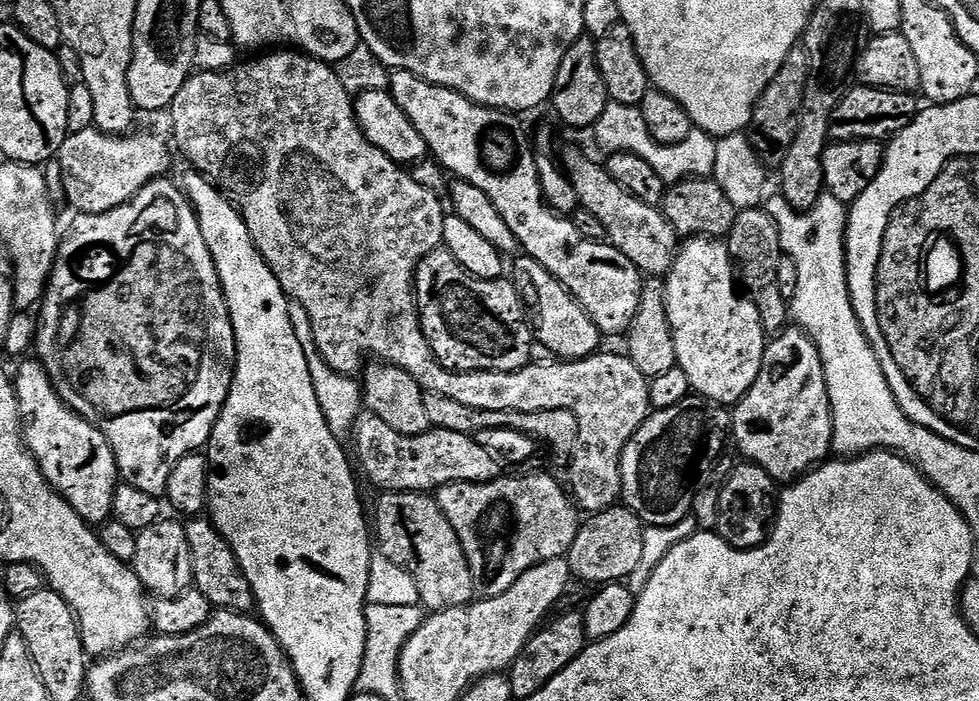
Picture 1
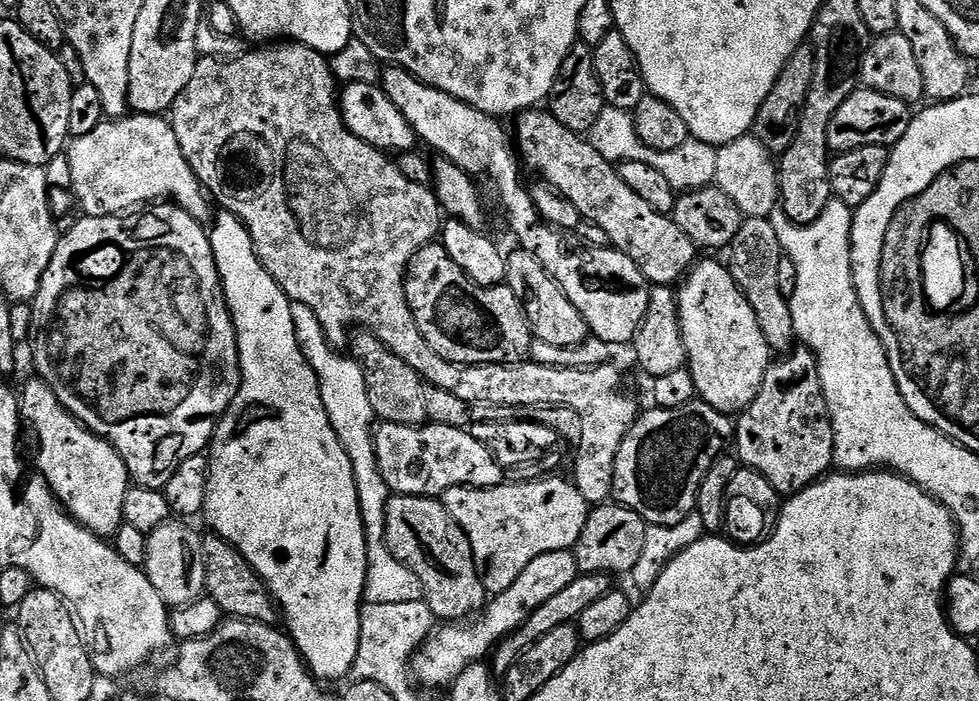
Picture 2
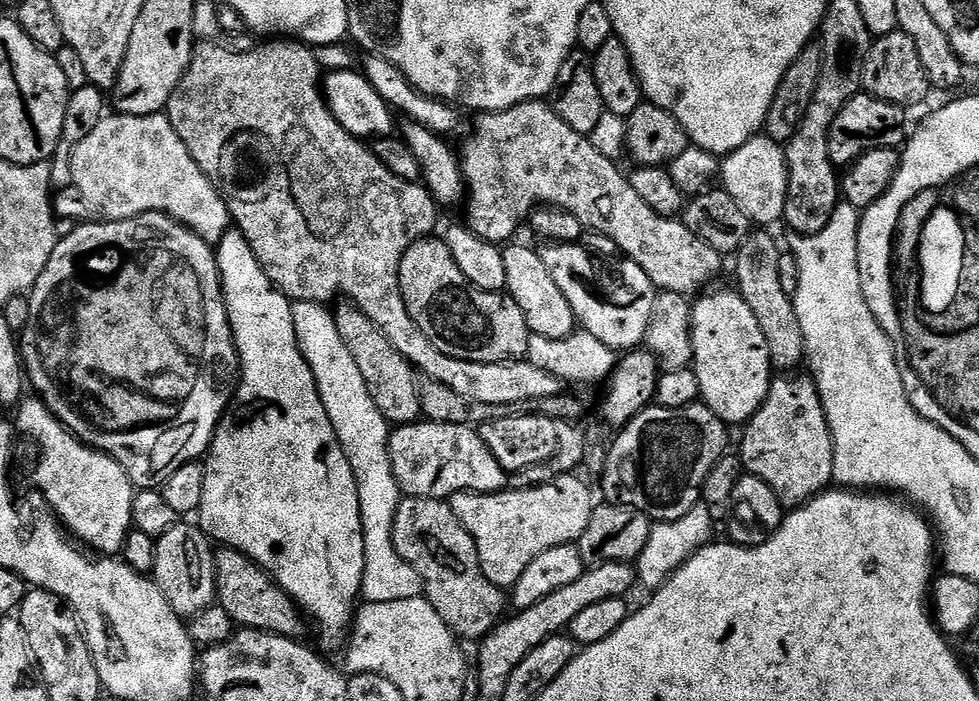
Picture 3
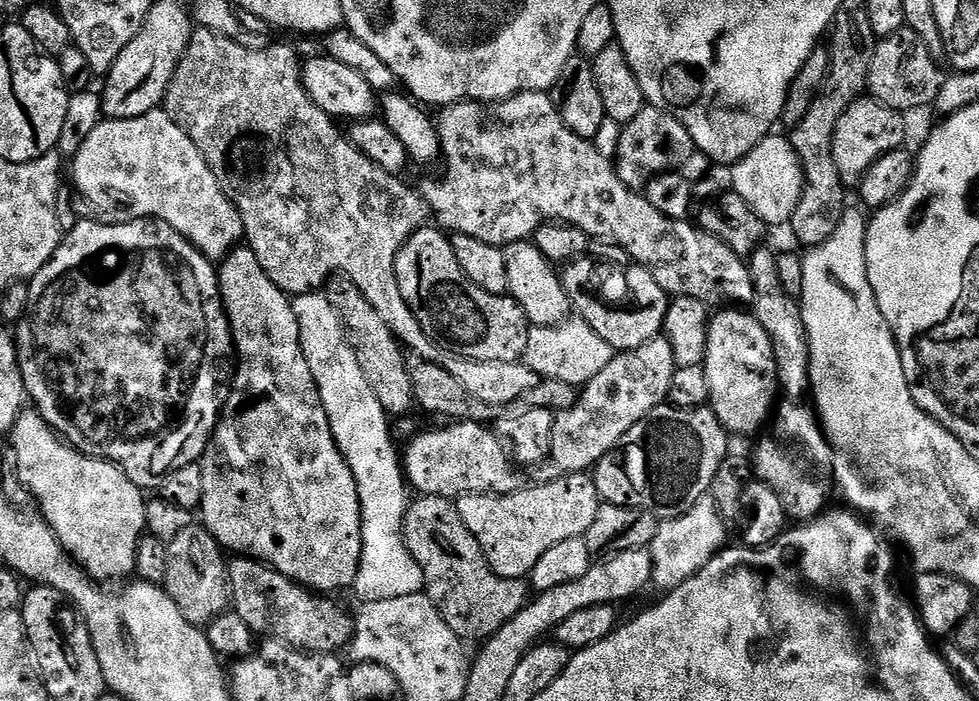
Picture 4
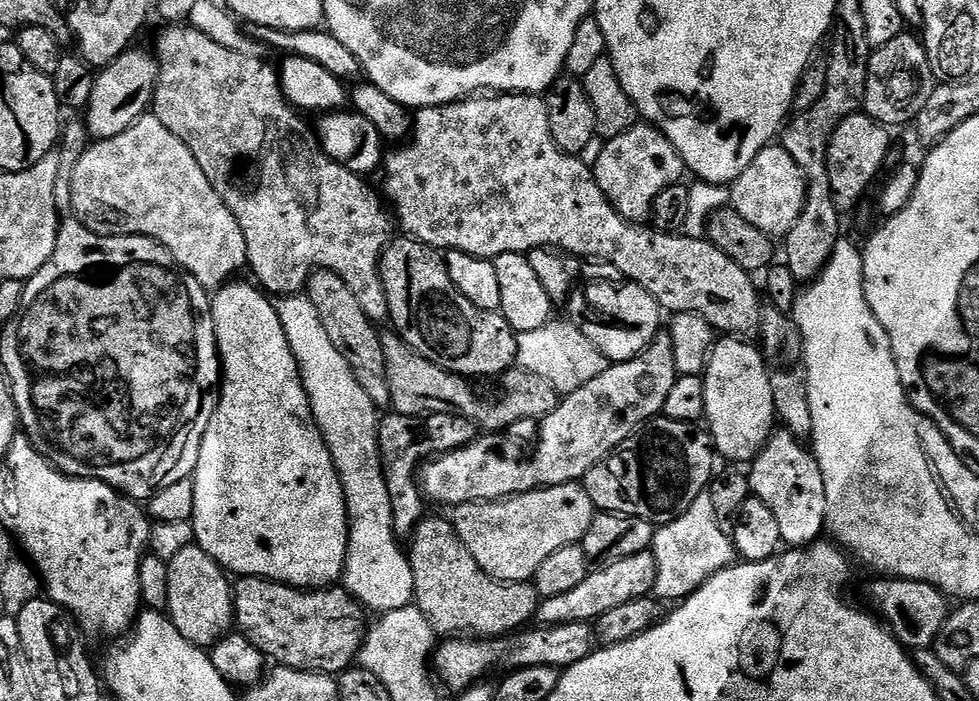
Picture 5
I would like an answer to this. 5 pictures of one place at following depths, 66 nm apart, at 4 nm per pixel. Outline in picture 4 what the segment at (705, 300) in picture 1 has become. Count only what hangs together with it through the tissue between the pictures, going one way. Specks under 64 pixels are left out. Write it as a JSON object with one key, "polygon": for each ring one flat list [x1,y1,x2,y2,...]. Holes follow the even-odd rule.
{"polygon":[[720,310,720,312,711,317,708,322,708,341,706,342,706,354,704,355,704,362,702,367,706,370,706,382,710,386,710,394,708,399,712,409,712,415,718,418,718,422,724,427,725,432,736,436,748,436,759,433,761,429,769,423,770,417,774,412,774,405,777,403,778,397,778,381,776,378,776,363,774,362,774,346,770,342,770,334,766,334,764,327,758,323,756,317,748,310]]}

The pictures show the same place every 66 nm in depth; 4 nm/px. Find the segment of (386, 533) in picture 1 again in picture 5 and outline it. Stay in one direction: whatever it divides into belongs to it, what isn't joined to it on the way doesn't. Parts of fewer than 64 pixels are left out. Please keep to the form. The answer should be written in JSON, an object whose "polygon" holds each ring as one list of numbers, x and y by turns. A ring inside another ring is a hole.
{"polygon":[[429,515,416,525,414,537,416,541,410,548,414,578,416,579,415,603,421,611,428,615,437,629,444,634,504,634,507,628,519,629,533,619,538,607,538,588,532,582,501,583,480,567,475,554,460,540,460,533,451,519,443,520,440,516]]}

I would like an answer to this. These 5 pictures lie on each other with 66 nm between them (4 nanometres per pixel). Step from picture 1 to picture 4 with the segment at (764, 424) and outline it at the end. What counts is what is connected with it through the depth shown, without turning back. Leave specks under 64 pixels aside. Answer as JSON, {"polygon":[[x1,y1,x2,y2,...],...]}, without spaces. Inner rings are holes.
{"polygon":[[785,399,783,403,775,409,770,423,759,433,760,441,756,444,756,453,751,453,750,463,754,469,755,479,770,486,770,490,778,494,789,521,807,522,816,519,829,507,828,491,833,491,834,488,832,448,828,445,828,437,824,434,819,415,809,405,808,409,804,402,790,399]]}

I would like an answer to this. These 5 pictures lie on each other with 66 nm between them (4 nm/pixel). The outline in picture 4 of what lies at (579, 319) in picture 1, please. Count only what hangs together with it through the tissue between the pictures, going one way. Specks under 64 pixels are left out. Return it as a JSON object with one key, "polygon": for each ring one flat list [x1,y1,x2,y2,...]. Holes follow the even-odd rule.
{"polygon":[[531,239,519,240,504,245,504,277,508,279,507,295,518,302,529,325,554,327,563,323,570,315,568,292,563,279,555,272,553,261,543,252,539,243]]}

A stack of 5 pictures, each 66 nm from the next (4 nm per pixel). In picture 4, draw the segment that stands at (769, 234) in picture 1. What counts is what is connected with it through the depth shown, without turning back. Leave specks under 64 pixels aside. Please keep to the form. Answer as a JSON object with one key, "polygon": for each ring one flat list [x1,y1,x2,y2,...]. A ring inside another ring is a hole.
{"polygon":[[761,246,747,257,746,263,753,282,754,298,750,311,756,320,770,334,770,342,774,346,774,362,778,388,787,399,800,400,810,392,810,346,806,326,802,322,802,314,797,297,786,294,782,290,782,282,778,278,777,253,771,252,768,246]]}

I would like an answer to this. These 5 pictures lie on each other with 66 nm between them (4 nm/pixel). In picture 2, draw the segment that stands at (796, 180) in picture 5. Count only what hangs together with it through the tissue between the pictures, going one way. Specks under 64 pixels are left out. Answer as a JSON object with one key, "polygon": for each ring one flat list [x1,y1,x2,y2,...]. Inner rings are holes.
{"polygon":[[752,134,719,145,716,152,718,168,715,187,721,188,734,201,734,206,738,206,744,217,771,217,780,204,780,173,773,153]]}

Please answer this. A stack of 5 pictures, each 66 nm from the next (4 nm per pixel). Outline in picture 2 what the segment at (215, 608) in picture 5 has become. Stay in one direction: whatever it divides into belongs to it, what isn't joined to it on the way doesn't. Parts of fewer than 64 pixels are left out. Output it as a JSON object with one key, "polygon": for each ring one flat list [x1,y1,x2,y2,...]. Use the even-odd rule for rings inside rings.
{"polygon":[[169,522,147,533,146,558,142,565,144,573,150,578,150,586,162,594,164,603,172,610,185,608,187,604,201,599,206,592,204,542,201,533,196,533,184,524,187,523]]}

